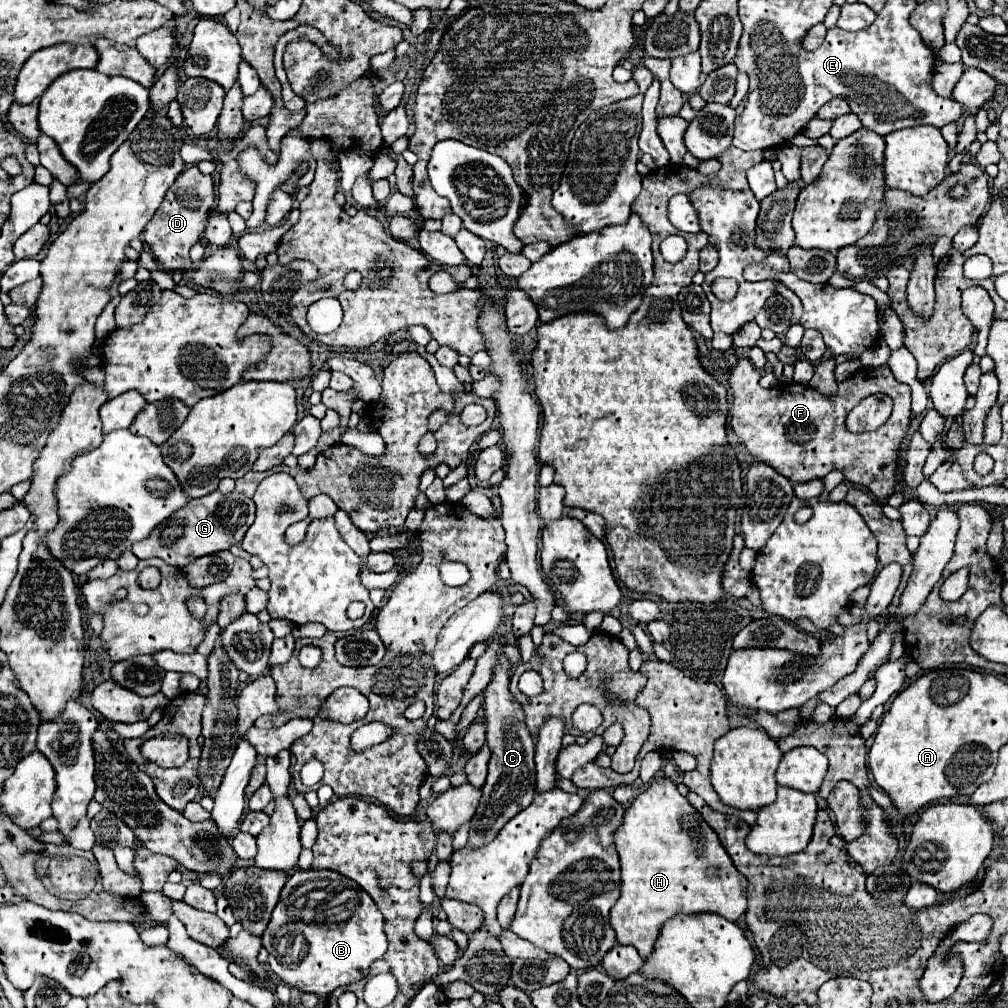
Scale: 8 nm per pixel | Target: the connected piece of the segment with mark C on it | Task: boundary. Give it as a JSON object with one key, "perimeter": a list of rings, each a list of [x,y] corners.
{"perimeter":[[[500,659],[500,665],[494,673],[490,687],[486,687],[484,695],[484,717],[486,717],[486,745],[490,747],[490,765],[488,765],[488,779],[482,787],[482,799],[476,809],[474,819],[470,821],[468,831],[468,845],[470,847],[484,847],[486,843],[494,841],[498,831],[524,807],[528,807],[536,795],[536,769],[534,769],[534,741],[528,733],[524,723],[522,707],[512,697],[508,689],[508,661]]]}

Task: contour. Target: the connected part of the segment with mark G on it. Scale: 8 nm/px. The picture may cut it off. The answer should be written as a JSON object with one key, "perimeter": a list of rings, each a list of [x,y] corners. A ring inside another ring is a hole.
{"perimeter":[[[214,491],[200,499],[190,499],[186,507],[170,515],[166,523],[160,523],[160,527],[156,527],[148,539],[134,543],[132,553],[138,559],[160,557],[168,565],[184,567],[186,557],[202,557],[202,555],[218,553],[230,549],[234,543],[240,543],[248,527],[254,523],[254,509],[256,509],[254,501],[238,491],[232,491],[228,495]]]}

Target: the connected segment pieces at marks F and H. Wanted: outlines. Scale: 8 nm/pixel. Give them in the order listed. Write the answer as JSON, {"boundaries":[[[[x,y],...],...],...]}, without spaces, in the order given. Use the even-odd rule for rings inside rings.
{"boundaries":[[[[740,357],[738,365],[731,369],[730,423],[754,459],[768,463],[792,483],[822,479],[832,469],[840,469],[850,483],[868,487],[876,497],[892,495],[896,483],[896,451],[910,423],[910,387],[896,381],[890,367],[864,367],[856,371],[850,379],[840,383],[838,395],[830,399],[798,383],[782,383],[765,389],[760,385],[760,373],[752,369],[752,363],[746,357]],[[874,393],[884,393],[894,399],[890,419],[878,431],[862,435],[850,433],[844,425],[848,411],[852,411],[864,397]]],[[[654,779],[652,785],[630,803],[624,815],[624,823],[620,831],[614,835],[614,843],[622,863],[622,895],[610,911],[610,923],[616,931],[618,943],[634,945],[644,959],[654,951],[662,925],[676,915],[714,911],[728,921],[738,921],[746,913],[748,879],[734,867],[718,835],[708,827],[702,815],[698,815],[698,811],[686,801],[686,797],[680,795],[672,779]]]]}

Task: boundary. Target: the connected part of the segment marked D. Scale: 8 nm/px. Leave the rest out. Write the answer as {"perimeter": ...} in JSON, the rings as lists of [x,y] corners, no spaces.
{"perimeter":[[[188,167],[178,175],[174,187],[170,187],[160,209],[154,213],[144,231],[144,241],[150,245],[156,261],[162,269],[186,271],[190,269],[190,247],[198,241],[206,227],[206,217],[214,207],[214,181],[210,175],[200,173],[198,167]]]}

